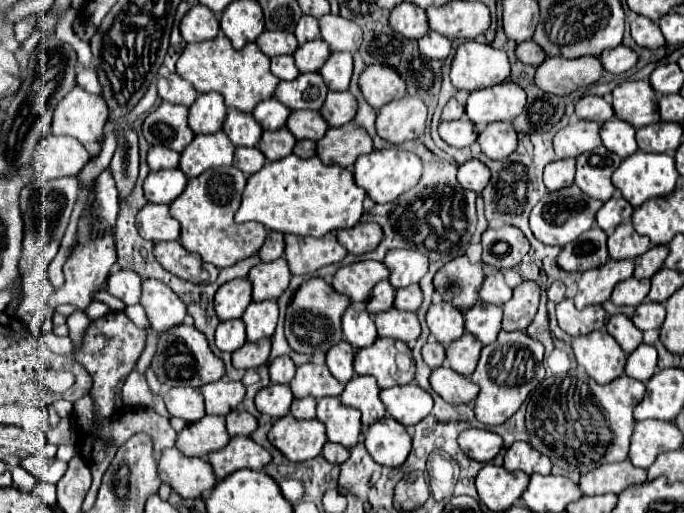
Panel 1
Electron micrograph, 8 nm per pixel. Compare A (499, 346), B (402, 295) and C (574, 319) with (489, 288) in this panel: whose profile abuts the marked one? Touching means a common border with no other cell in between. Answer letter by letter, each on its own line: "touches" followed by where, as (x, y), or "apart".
A: apart
B: apart
C: apart

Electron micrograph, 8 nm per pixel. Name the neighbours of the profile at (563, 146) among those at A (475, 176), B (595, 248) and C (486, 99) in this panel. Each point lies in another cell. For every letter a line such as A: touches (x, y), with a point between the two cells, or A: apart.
A: apart
B: apart
C: apart

